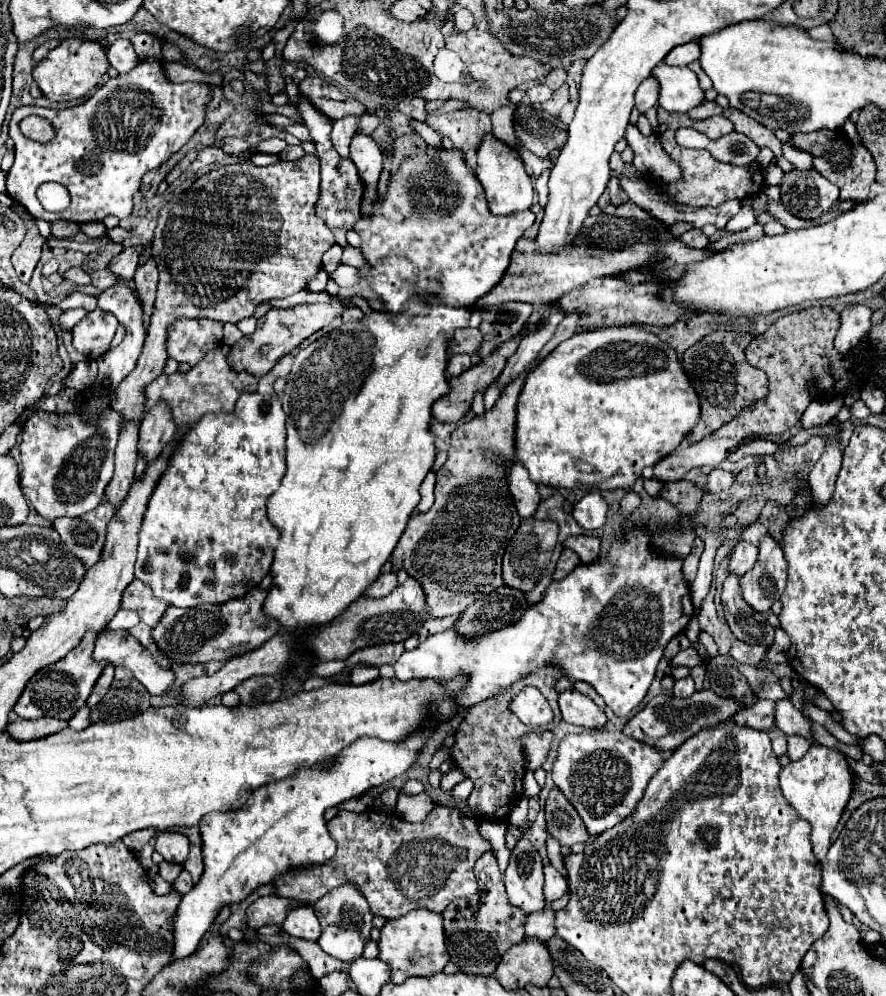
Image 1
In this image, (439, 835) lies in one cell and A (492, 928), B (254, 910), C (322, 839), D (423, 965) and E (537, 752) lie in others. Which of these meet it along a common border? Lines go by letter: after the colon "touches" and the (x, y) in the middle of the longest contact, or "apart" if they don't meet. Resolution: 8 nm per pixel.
A: touches (474, 873)
B: touches (287, 898)
C: touches (314, 863)
D: touches (416, 908)
E: apart

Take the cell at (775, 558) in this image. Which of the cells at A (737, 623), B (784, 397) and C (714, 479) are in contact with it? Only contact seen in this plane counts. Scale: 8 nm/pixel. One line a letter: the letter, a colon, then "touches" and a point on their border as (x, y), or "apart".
A: touches (746, 600)
B: apart
C: apart

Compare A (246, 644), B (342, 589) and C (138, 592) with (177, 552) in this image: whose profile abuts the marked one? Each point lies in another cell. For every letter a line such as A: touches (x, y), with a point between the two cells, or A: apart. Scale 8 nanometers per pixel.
A: touches (212, 603)
B: touches (278, 487)
C: touches (151, 590)

